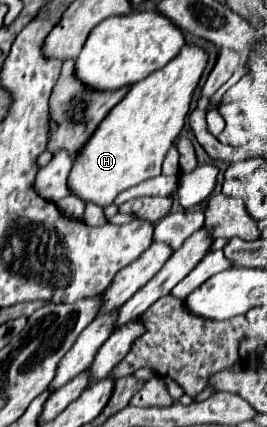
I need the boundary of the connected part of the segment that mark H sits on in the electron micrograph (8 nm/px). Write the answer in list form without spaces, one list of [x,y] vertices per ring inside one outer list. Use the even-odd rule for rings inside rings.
[[[185,45],[163,69],[153,71],[143,81],[135,83],[127,97],[111,109],[105,121],[101,121],[95,129],[95,135],[77,153],[67,179],[71,193],[85,203],[107,207],[121,191],[161,175],[161,163],[183,129],[193,91],[205,71],[205,65],[207,53],[201,47]]]

